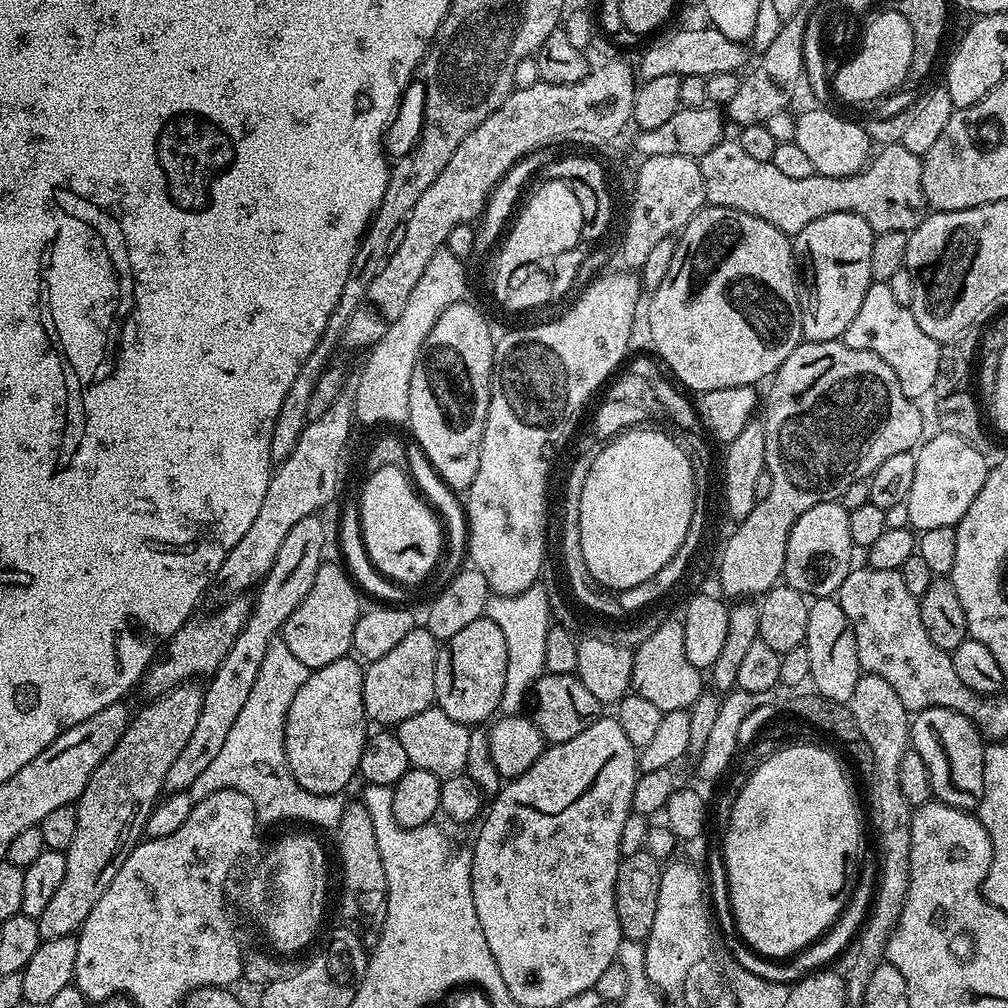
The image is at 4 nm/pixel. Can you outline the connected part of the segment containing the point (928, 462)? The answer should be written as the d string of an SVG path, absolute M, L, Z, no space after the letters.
M937 431L935 435L929 435L915 449L914 483L906 503L908 523L917 533L934 530L937 526L955 526L962 514L970 510L970 502L978 498L978 490L982 490L990 467L985 453L970 442L949 432Z

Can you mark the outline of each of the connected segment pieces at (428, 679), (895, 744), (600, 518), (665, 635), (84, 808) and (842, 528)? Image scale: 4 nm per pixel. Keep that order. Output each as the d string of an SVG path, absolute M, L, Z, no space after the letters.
M417 626L389 650L382 658L371 661L364 668L364 715L376 726L395 726L422 714L422 710L433 707L434 670L438 666L441 645L430 634L427 626Z
M862 674L858 678L858 686L854 686L854 694L849 698L847 706L858 722L860 739L866 741L870 750L874 750L874 770L871 781L873 786L884 788L886 794L902 794L902 786L898 786L898 765L902 762L902 754L910 751L910 714L906 706L898 699L894 686L886 682L886 678L878 678L871 674Z
M637 426L631 430L621 432L615 438L607 441L604 448L597 456L591 457L592 465L586 474L586 482L582 486L582 498L580 499L580 545L582 546L582 558L584 565L588 567L588 575L595 583L605 590L615 590L617 593L626 590L630 586L638 586L638 582L646 582L646 578L651 578L653 574L658 574L670 558L674 558L678 546L682 546L682 541L686 539L686 530L690 530L690 518L694 514L694 502L698 498L698 481L696 475L692 473L693 457L687 456L670 437L664 432L655 432L652 426Z
M669 618L662 622L658 630L632 653L631 691L663 712L691 708L706 688L705 677L703 680L700 676L703 676L701 669L686 658L686 634L679 619Z
M196 682L178 684L168 692L159 693L153 704L148 704L128 721L128 728L118 738L114 750L90 774L86 790L74 807L78 814L78 830L70 842L66 858L66 875L62 886L50 898L46 910L35 917L41 941L76 936L86 922L94 902L102 898L106 886L114 882L114 874L122 870L122 862L144 836L144 827L157 800L165 791L164 783L170 766L178 753L194 734L198 714L202 714L204 688Z
M822 502L810 510L790 530L786 583L809 598L832 598L854 567L854 545L850 538L850 518L839 502Z

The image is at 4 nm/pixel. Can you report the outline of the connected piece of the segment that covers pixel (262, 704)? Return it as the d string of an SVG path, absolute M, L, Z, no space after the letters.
M277 638L270 642L266 650L266 658L262 658L262 670L258 670L258 678L254 678L254 690L250 690L250 698L246 698L246 703L242 705L242 710L238 714L238 719L234 721L234 726L230 729L230 734L226 737L226 746L202 770L202 774L187 790L189 798L193 802L202 798L210 798L223 788L233 788L246 798L250 798L256 807L256 818L261 825L276 824L279 820L301 820L304 824L317 824L320 828L335 829L336 823L342 818L346 809L344 796L337 794L334 796L319 796L310 794L310 790L302 790L290 774L290 766L286 758L286 742L284 741L284 731L286 730L286 714L290 710L290 702L294 702L294 694L302 690L302 685L306 683L310 669L295 656L290 646L286 646L283 638Z

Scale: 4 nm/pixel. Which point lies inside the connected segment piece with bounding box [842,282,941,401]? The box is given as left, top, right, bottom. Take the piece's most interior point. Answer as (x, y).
(883, 326)

